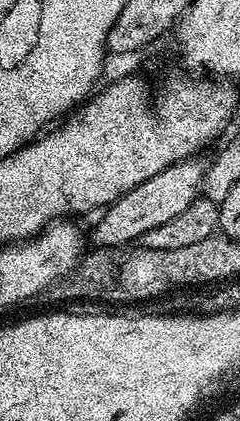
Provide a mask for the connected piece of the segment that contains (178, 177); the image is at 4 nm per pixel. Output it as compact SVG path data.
M190 158L167 166L167 170L139 182L139 186L120 196L96 217L92 243L99 248L123 248L140 241L141 236L155 226L163 226L163 222L171 222L171 218L183 214L187 206L197 201L203 188L203 168L197 162Z

